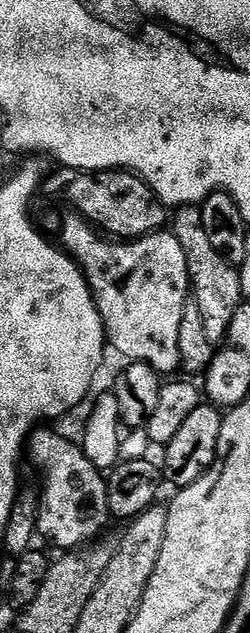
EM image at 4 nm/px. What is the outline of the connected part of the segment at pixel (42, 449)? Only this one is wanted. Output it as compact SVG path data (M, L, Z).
M37 429L26 443L26 451L32 459L48 471L44 492L39 492L40 516L36 530L52 543L65 543L65 548L79 549L101 538L104 526L110 523L108 514L108 480L105 472L91 464L80 445L63 439L56 431Z

